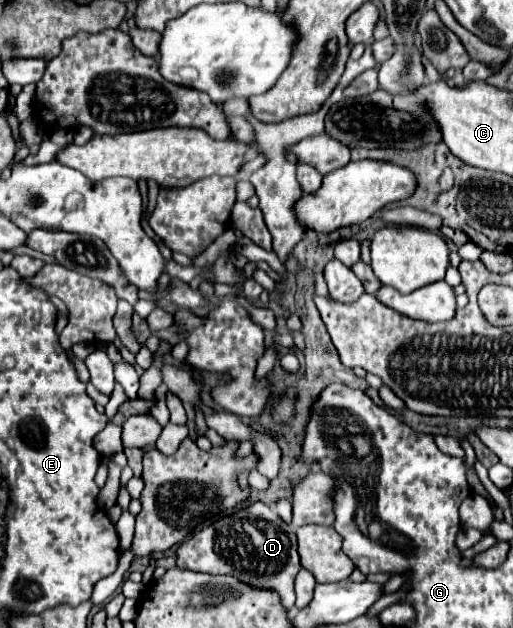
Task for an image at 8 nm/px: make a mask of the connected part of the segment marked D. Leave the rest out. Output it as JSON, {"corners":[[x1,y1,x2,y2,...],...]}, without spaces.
{"corners":[[251,501,229,515,213,519,213,523,185,539,177,547,177,567,209,575,233,575,249,587,275,591,285,611,291,611,295,605,293,583,301,563,293,529,267,503]]}

